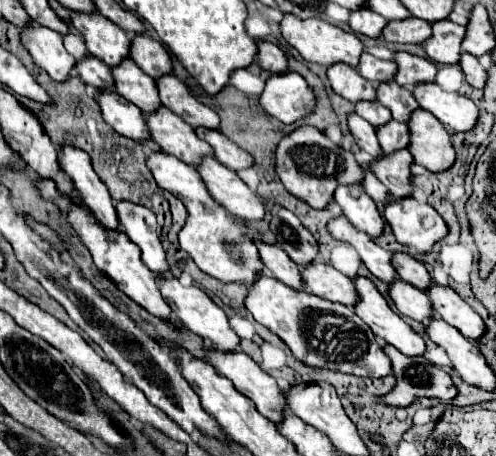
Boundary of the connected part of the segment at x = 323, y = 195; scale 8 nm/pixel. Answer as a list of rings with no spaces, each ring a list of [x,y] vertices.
[[[303,126],[287,134],[279,142],[277,176],[293,196],[301,198],[303,202],[317,210],[323,210],[333,202],[335,188],[339,184],[361,184],[365,180],[365,170],[355,162],[351,152],[339,148],[321,130],[313,126]]]

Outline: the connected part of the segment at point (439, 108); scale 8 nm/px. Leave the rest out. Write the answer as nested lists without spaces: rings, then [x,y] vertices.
[[[417,84],[413,94],[419,106],[437,116],[449,132],[465,132],[477,126],[479,110],[467,96],[445,92],[439,84]]]

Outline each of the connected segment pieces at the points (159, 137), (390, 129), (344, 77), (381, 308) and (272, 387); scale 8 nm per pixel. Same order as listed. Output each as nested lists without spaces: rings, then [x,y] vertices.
[[[161,106],[157,112],[145,114],[145,118],[151,138],[163,148],[163,152],[173,154],[191,166],[199,166],[201,158],[213,156],[213,148],[195,134],[195,128],[165,106]]]
[[[391,120],[389,124],[377,128],[377,138],[385,154],[391,154],[393,150],[403,150],[409,146],[409,128],[407,124]]]
[[[333,64],[327,70],[331,88],[345,100],[357,104],[361,100],[377,100],[377,88],[373,82],[365,80],[357,70],[347,64]]]
[[[355,278],[357,292],[361,294],[361,302],[355,306],[355,312],[361,320],[373,330],[375,336],[395,346],[405,356],[423,356],[425,340],[419,336],[409,324],[401,320],[397,312],[391,310],[387,300],[379,294],[375,284],[369,278]]]
[[[209,348],[209,362],[215,366],[217,372],[229,378],[241,394],[251,398],[257,410],[267,420],[271,420],[273,424],[281,422],[281,416],[285,416],[285,410],[287,410],[285,394],[277,386],[275,378],[263,372],[259,364],[255,364],[247,354],[243,352],[223,354]]]

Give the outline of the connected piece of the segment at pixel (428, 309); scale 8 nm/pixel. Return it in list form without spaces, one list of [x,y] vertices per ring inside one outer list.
[[[403,280],[393,282],[391,290],[389,290],[397,310],[417,322],[427,322],[431,318],[435,318],[435,310],[429,302],[429,296],[423,290],[417,290],[413,286],[409,286]]]

